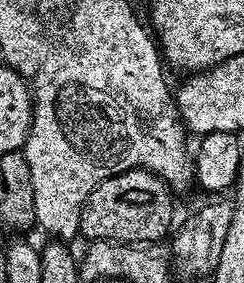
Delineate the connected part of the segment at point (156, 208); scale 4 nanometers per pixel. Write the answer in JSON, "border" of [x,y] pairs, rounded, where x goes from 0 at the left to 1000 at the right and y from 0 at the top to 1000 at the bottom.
{"border":[[[615,601],[492,608],[426,636],[361,693],[328,777],[332,837],[406,855],[660,859],[648,852],[680,823],[684,837],[717,795],[713,714],[697,703],[697,686],[705,689],[705,661]]]}

